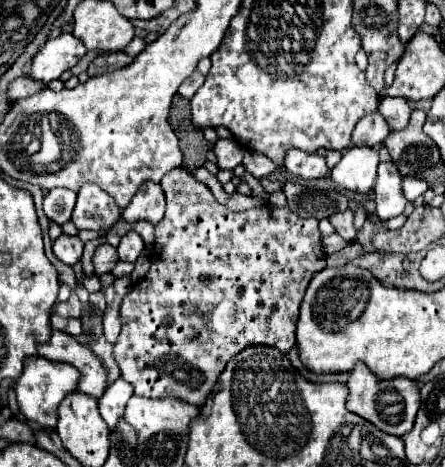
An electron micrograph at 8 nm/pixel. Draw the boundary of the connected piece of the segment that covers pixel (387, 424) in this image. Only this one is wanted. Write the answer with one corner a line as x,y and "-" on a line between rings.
362,362
354,366
354,370
350,372
348,378
348,410
362,416
364,420
372,422
376,428
380,428
382,432
394,434
394,436
404,436
406,432
412,430
414,426
414,418
420,406
420,392
414,380
410,378
392,378
392,380
380,380
376,378

